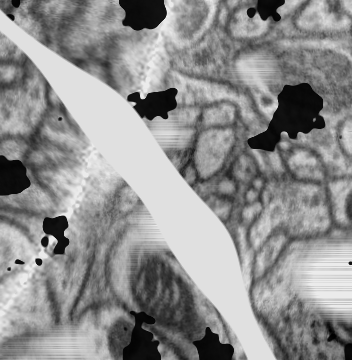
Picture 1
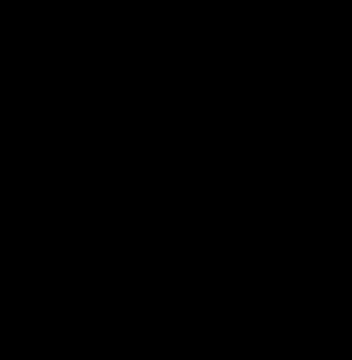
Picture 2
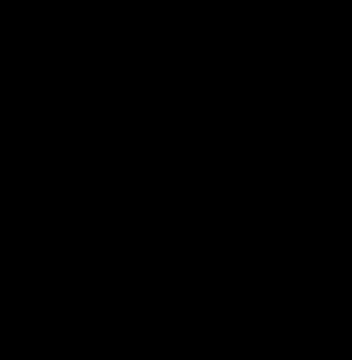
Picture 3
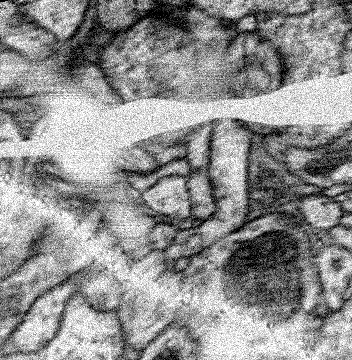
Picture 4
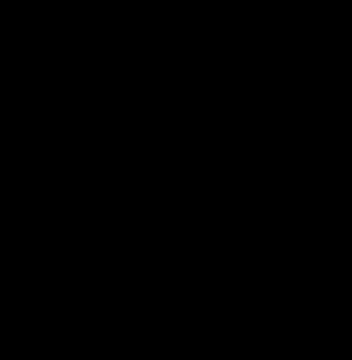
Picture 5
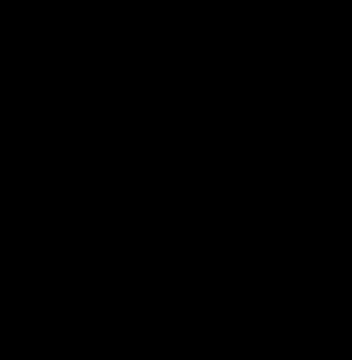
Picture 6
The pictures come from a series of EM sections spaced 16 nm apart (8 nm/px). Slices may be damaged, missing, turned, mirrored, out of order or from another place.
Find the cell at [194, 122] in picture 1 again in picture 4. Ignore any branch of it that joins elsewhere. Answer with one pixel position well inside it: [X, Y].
[198, 150]

